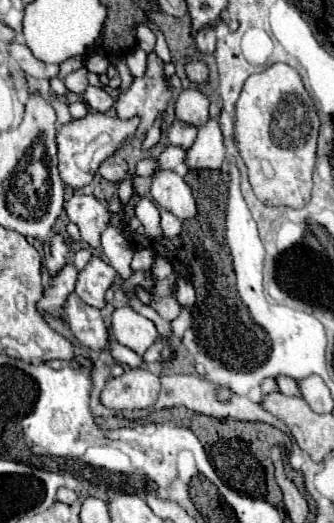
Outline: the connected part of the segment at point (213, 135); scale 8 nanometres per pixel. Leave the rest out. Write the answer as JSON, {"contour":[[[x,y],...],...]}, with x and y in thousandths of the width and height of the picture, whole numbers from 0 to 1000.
{"contour":[[[629,228],[599,250],[587,273],[557,285],[551,315],[557,323],[659,323],[677,300],[671,262],[659,243],[641,243],[641,228]]]}

